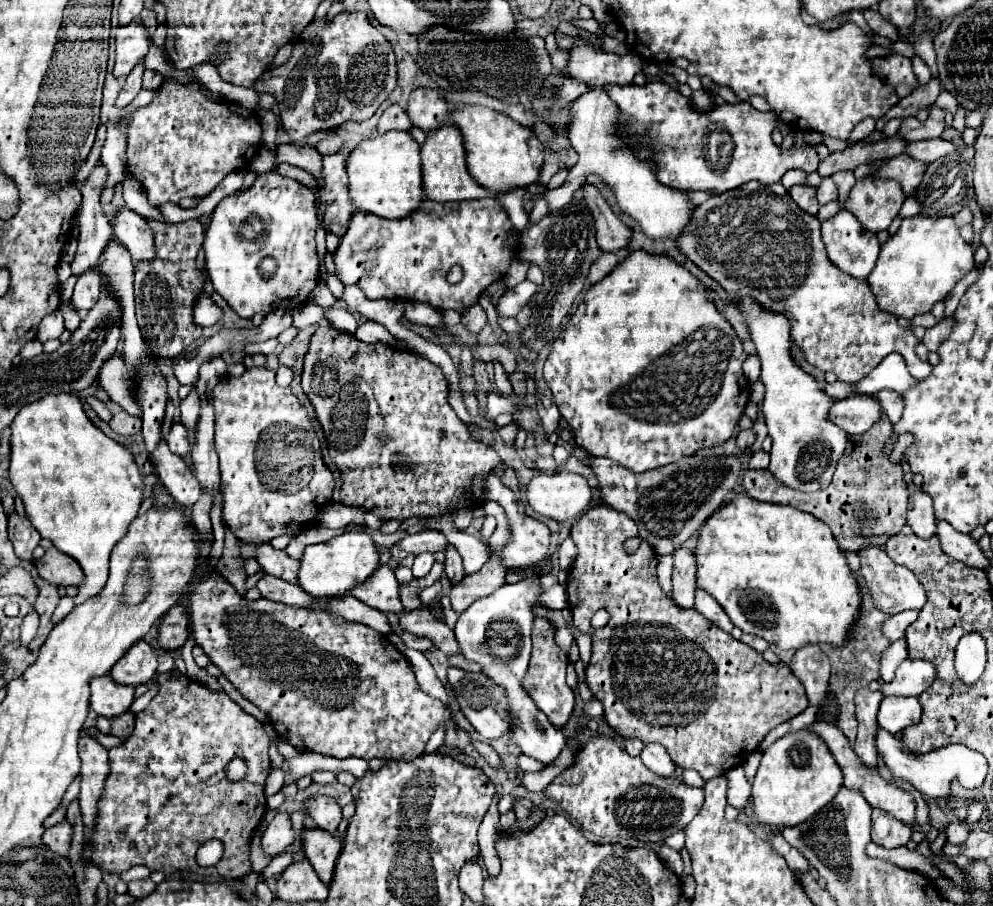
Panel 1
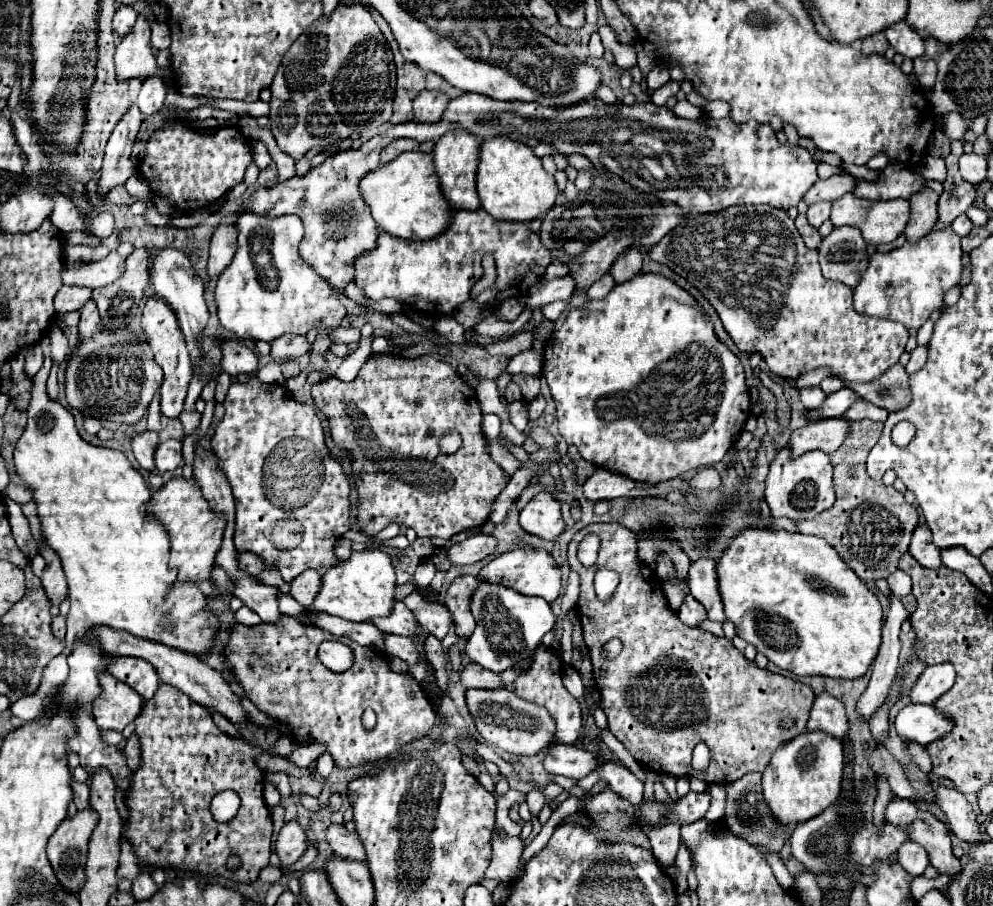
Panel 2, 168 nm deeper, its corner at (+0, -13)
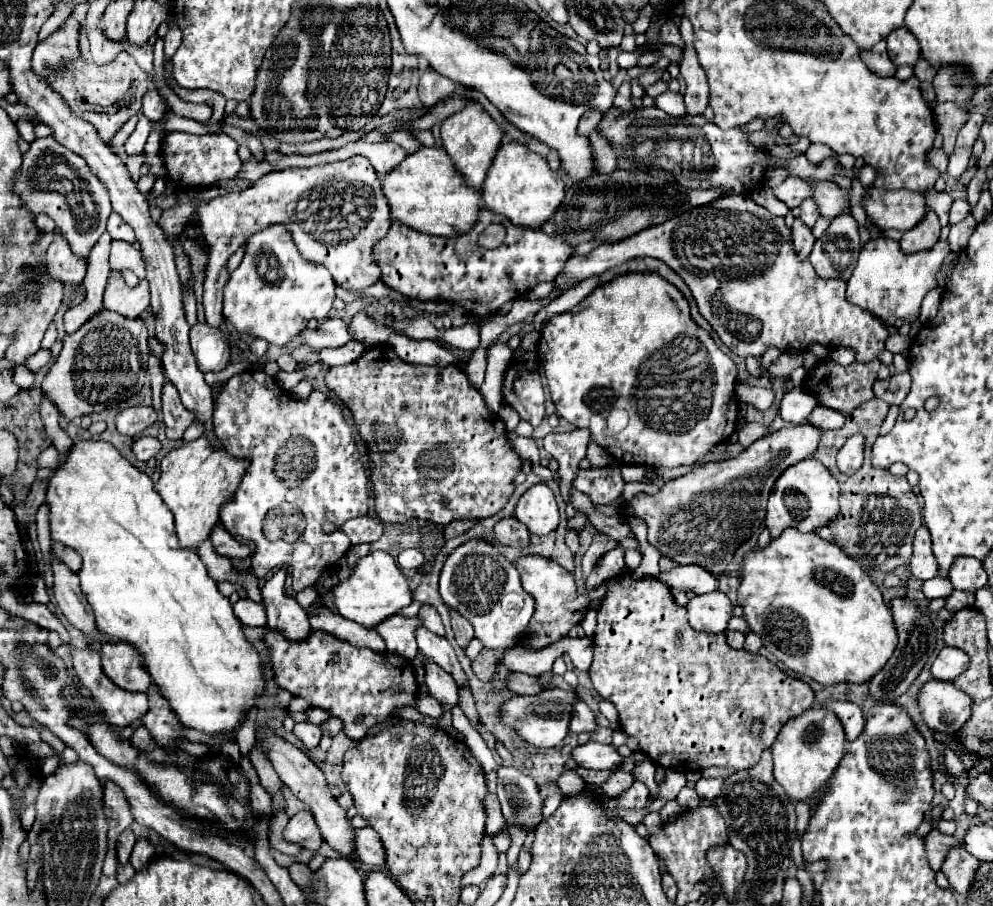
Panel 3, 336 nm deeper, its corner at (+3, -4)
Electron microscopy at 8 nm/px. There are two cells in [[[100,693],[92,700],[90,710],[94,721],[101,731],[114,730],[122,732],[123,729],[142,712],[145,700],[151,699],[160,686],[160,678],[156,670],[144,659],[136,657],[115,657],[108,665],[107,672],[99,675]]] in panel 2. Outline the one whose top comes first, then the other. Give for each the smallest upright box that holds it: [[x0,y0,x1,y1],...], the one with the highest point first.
[[107,657,160,700],[90,672,142,731]]

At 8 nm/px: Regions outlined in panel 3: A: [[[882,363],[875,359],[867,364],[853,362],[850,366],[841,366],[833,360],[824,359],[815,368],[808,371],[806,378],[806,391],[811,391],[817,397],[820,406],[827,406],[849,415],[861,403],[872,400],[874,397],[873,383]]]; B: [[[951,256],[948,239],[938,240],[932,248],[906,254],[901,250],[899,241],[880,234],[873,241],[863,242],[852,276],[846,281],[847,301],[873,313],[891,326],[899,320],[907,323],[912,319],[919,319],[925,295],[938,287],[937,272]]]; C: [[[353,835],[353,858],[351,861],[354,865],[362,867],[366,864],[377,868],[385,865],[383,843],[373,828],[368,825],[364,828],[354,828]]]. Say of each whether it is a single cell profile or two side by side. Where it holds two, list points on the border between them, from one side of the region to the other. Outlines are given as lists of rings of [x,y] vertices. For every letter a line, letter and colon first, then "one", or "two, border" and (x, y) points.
A: one
B: one
C: one

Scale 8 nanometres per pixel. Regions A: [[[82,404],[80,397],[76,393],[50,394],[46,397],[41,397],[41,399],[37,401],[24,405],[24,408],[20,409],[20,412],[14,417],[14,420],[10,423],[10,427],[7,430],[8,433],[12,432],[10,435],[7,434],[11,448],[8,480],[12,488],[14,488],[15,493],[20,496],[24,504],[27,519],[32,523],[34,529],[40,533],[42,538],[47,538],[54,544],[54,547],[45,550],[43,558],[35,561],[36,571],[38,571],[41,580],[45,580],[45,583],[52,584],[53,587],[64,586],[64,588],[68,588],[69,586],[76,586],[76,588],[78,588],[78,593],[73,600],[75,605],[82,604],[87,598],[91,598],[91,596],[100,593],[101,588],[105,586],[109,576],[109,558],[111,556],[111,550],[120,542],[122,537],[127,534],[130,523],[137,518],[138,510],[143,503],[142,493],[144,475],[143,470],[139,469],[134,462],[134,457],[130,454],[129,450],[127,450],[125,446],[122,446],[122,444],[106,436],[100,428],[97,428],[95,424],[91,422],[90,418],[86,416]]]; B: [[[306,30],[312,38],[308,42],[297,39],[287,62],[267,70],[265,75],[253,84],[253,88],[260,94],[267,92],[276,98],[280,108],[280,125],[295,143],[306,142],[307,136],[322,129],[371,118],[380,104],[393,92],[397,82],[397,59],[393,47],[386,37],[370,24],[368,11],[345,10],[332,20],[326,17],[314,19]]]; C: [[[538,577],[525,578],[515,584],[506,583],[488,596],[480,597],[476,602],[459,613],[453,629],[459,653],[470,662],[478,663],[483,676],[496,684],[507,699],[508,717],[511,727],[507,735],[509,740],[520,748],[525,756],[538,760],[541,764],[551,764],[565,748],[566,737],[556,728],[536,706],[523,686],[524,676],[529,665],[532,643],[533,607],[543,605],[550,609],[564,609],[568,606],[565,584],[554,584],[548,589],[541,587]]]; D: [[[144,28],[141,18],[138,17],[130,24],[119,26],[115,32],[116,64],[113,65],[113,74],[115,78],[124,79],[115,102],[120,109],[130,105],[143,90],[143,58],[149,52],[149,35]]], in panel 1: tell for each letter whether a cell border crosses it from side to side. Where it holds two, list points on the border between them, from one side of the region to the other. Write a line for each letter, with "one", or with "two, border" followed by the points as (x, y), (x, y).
A: two, border (54, 547), (71, 555), (83, 570), (83, 582), (78, 589)
B: one
C: one
D: two, border (142, 59), (132, 68), (123, 78)

